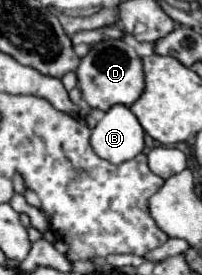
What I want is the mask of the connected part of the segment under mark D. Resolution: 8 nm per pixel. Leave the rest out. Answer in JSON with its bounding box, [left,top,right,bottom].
[76,39,144,111]

